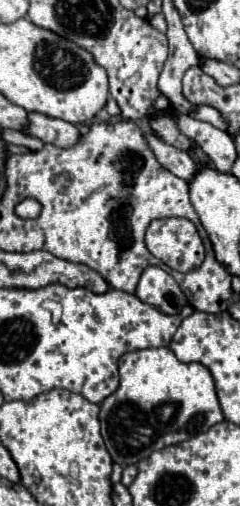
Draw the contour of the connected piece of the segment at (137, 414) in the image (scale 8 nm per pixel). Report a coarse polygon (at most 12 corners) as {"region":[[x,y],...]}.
{"region":[[168,347],[120,357],[100,403],[126,467],[224,421],[210,371]]}

